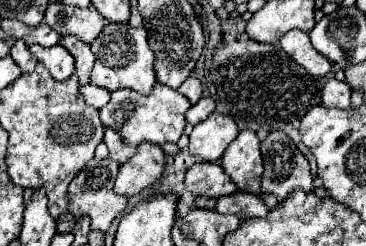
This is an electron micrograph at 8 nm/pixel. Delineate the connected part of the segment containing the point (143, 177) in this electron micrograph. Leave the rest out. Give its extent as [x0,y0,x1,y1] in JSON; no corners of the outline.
[115,141,163,195]

